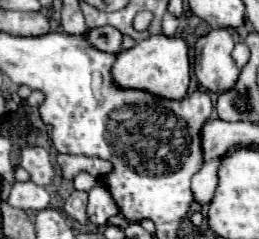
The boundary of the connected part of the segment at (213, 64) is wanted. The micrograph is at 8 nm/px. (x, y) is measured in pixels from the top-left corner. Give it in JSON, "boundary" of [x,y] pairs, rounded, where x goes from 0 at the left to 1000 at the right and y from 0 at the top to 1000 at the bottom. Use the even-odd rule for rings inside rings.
{"boundary":[[[826,121],[764,163],[757,205],[772,255],[757,322],[772,356],[834,397],[849,397],[857,381],[888,381],[927,314],[927,289],[896,247],[896,146],[873,121]]]}

